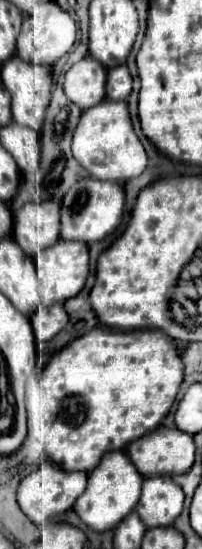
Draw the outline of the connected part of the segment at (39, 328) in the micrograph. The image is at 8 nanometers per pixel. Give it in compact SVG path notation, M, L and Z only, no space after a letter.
M54 303L52 307L36 309L30 315L30 323L38 341L50 341L68 323L68 313L64 311L62 303Z

